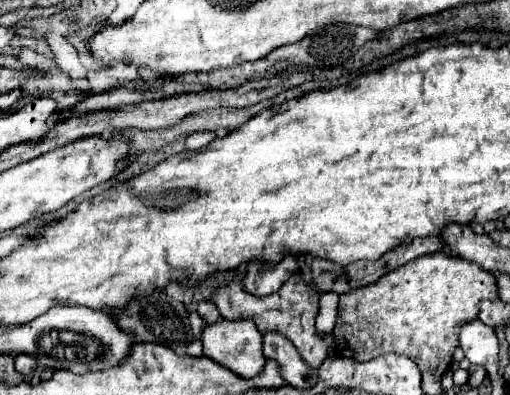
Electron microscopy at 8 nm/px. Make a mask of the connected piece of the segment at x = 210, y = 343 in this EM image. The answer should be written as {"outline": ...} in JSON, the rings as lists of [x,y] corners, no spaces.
{"outline":[[[219,320],[215,324],[207,324],[201,332],[201,342],[203,342],[203,354],[217,364],[233,370],[235,374],[243,378],[253,378],[261,372],[261,366],[265,364],[265,356],[261,350],[261,332],[253,326],[249,320]]]}

